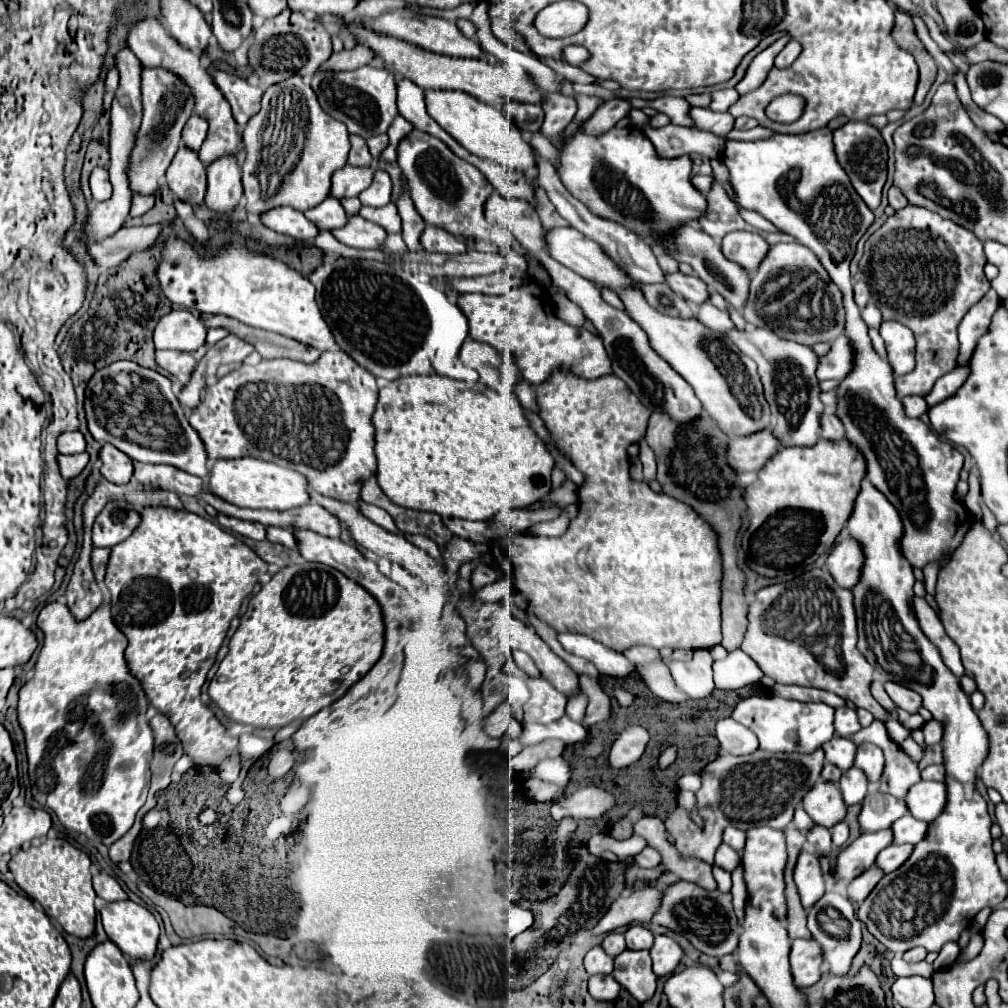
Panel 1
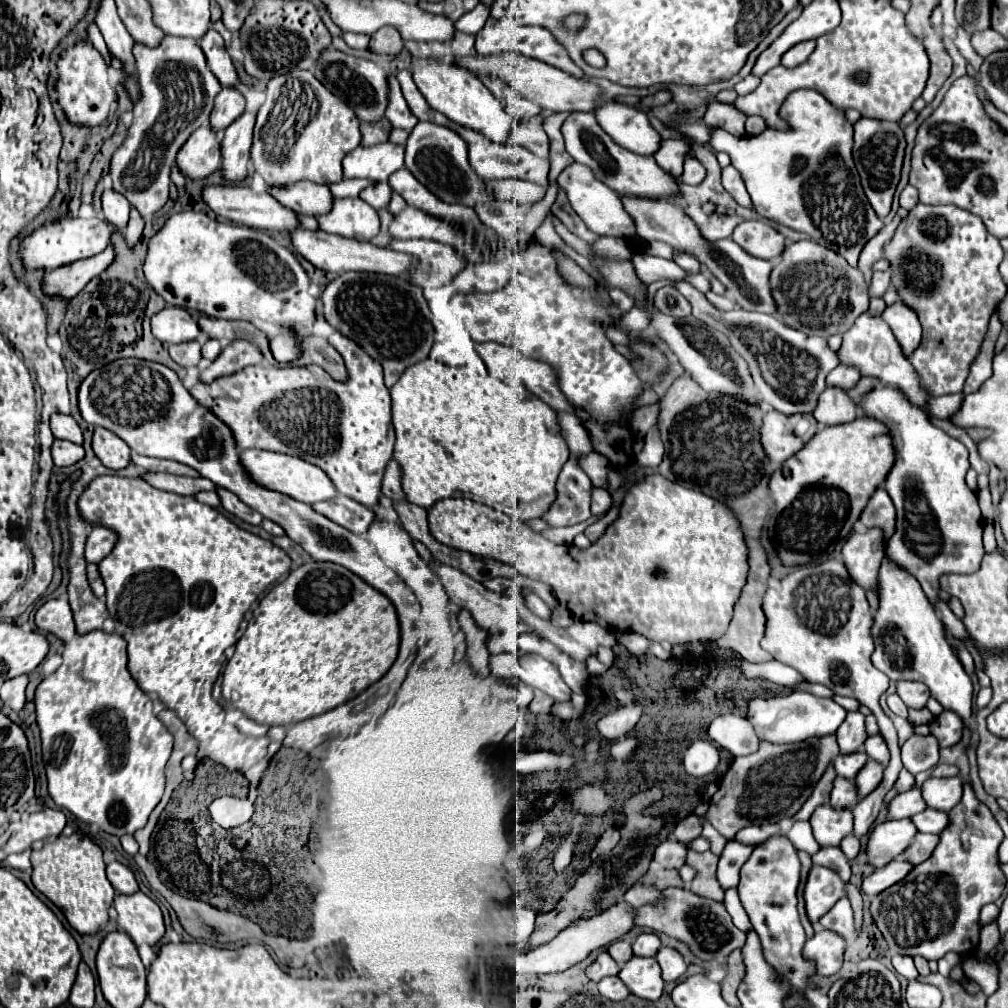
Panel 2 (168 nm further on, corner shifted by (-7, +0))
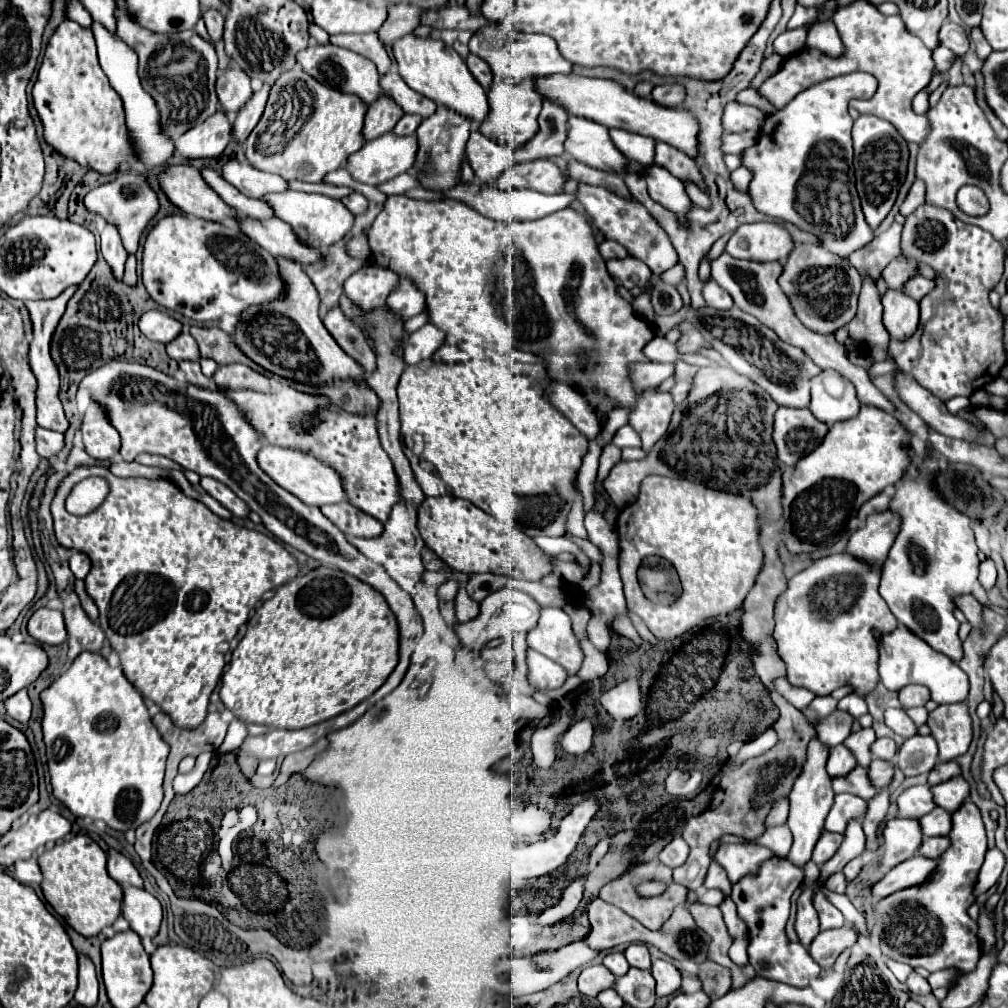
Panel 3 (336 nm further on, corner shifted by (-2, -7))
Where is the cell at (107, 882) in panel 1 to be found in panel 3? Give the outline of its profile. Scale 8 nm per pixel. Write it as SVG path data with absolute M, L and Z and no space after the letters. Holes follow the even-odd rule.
M109 850L107 872L109 872L111 878L113 878L117 884L121 884L121 886L125 886L125 884L131 884L131 886L135 886L135 888L141 888L141 886L143 886L143 880L141 880L141 876L139 876L137 868L135 868L123 854L119 854L119 852L115 852L115 850Z

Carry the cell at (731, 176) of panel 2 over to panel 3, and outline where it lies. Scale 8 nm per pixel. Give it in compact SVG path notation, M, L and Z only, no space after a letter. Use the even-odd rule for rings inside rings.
M737 168L735 172L731 172L731 182L735 184L735 188L739 190L739 192L745 192L747 190L747 186L749 186L749 180L751 180L751 172L747 170L747 168Z

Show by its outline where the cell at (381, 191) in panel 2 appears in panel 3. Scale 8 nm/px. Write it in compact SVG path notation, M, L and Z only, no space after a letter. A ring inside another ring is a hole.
M349 194L341 200L353 214L363 214L369 206L369 200L363 196L363 194Z

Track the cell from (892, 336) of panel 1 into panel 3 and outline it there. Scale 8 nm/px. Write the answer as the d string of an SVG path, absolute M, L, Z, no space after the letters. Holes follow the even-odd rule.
M889 290L883 296L883 324L893 340L907 340L919 326L919 304L903 292Z

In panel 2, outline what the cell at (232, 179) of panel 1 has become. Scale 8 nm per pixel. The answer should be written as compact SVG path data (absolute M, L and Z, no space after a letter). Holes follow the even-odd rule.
M246 111L224 133L222 175L226 181L240 181L246 177L246 165L250 159L254 123L256 123L256 111Z

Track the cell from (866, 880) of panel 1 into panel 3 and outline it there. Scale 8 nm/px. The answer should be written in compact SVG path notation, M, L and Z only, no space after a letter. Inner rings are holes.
M915 854L913 858L897 864L895 868L891 868L881 880L877 880L873 886L871 886L871 894L875 898L885 898L897 890L903 890L903 888L909 888L909 886L915 886L919 882L925 882L925 878L935 870L937 862L935 860L929 860L929 858L923 858L919 854Z

